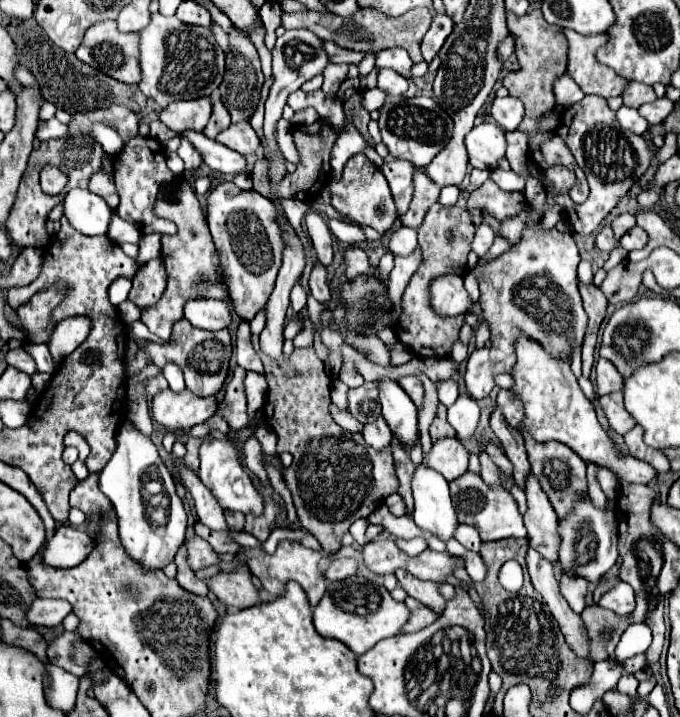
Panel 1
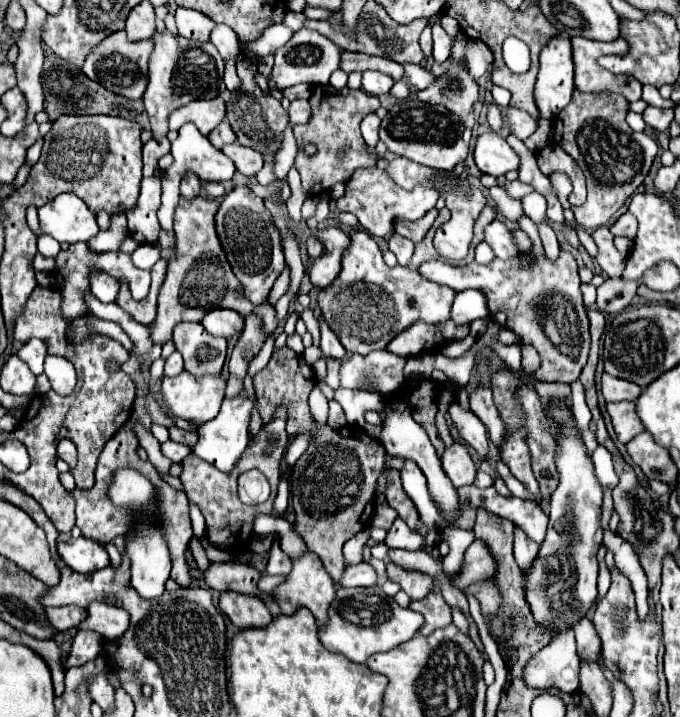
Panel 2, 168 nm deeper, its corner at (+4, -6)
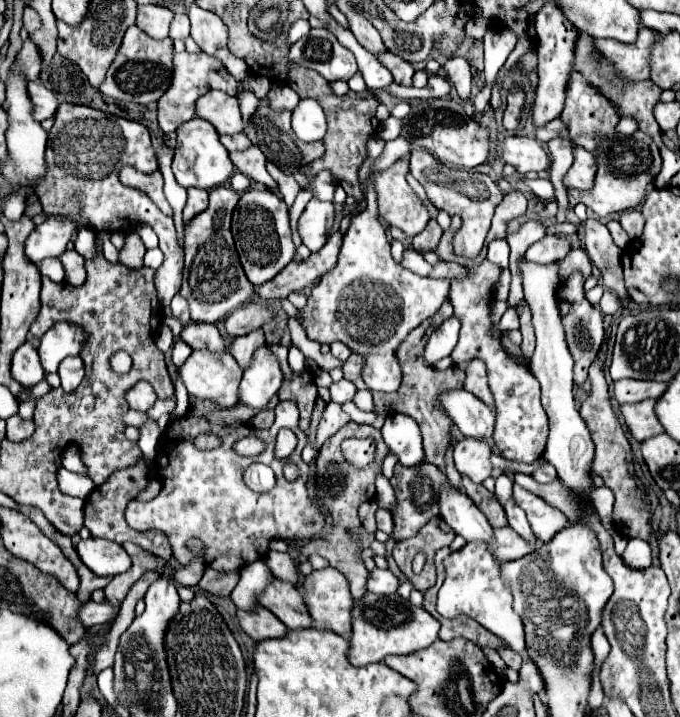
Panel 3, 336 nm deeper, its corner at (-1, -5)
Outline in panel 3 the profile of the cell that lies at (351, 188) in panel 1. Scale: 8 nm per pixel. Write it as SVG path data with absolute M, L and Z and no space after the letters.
M397 162L397 164L393 164L391 168L387 168L387 170L383 170L383 172L375 172L371 180L373 180L375 192L377 192L379 218L385 220L389 226L395 226L395 228L403 230L409 238L413 238L415 234L419 234L419 232L427 226L431 214L429 214L427 206L423 204L423 200L415 194L415 190L413 190L413 188L409 186L409 182L405 180L407 172L409 172L407 162Z

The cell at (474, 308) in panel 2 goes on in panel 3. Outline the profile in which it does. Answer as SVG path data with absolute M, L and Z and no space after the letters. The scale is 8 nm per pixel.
M451 316L449 320L445 320L429 338L425 352L423 352L423 360L427 366L435 366L441 358L449 356L457 344L457 334L459 334L461 322L459 318Z

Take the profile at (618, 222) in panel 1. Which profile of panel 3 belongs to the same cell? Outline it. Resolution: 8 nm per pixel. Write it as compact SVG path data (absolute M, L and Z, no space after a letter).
M627 210L627 212L623 212L621 218L619 218L619 222L621 222L623 230L629 234L631 240L635 240L635 238L639 238L639 234L643 234L645 218L643 218L643 214L639 210Z

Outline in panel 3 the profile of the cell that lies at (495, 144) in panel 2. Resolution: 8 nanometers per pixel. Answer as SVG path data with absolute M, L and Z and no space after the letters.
M507 136L499 144L501 160L505 164L515 166L519 174L527 172L541 172L549 168L549 154L545 152L543 144L535 138L527 136Z

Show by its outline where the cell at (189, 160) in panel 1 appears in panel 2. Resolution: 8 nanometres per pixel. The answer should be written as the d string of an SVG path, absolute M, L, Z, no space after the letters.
M186 175L186 179L182 179L182 185L180 185L180 195L186 199L186 201L192 201L200 195L200 179L196 175Z

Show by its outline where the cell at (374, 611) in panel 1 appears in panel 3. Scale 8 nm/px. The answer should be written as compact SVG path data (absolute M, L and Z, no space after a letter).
M367 592L363 598L355 600L351 610L351 634L347 658L353 666L367 666L371 662L383 662L389 654L409 654L427 648L439 636L439 622L423 608L409 604L409 600L399 594L379 596Z

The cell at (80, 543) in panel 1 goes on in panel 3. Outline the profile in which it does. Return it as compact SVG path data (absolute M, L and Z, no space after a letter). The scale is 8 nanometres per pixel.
M103 538L81 540L75 546L75 550L81 562L97 576L115 576L131 566L131 560L127 552L121 548L121 544L115 544L111 540L103 540Z

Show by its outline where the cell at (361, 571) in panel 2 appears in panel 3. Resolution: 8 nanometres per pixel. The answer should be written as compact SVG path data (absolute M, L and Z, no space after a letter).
M375 568L369 572L369 578L367 578L367 590L369 592L375 592L375 594L393 594L399 586L399 580L389 572L389 570L381 570L381 568Z

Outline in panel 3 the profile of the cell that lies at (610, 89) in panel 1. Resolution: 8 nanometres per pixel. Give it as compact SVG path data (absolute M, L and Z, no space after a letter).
M641 28L633 44L621 44L615 40L593 40L601 58L615 66L619 78L627 82L649 80L649 50L657 40L657 32Z

